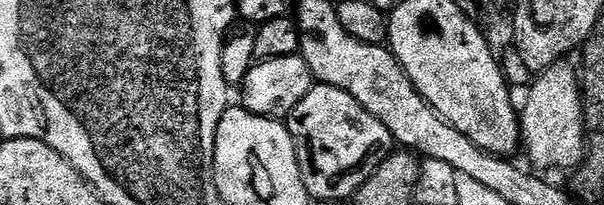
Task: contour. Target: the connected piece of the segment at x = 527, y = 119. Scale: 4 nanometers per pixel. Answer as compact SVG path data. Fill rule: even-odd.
M567 60L558 61L549 69L544 69L531 82L527 90L528 98L524 101L524 109L522 105L518 113L522 149L528 152L528 157L537 165L535 166L537 170L569 169L572 171L584 164L586 134L582 81L577 70L575 73L568 64Z

